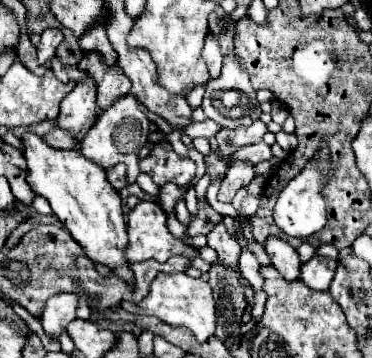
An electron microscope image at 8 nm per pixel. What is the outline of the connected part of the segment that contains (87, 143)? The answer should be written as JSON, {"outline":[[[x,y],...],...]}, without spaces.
{"outline":[[[127,95],[127,97],[117,99],[107,111],[103,111],[97,117],[95,125],[87,131],[87,135],[81,141],[81,153],[83,153],[83,157],[87,157],[89,161],[95,161],[105,171],[115,167],[117,163],[125,163],[129,169],[129,183],[135,183],[135,179],[141,173],[139,165],[137,165],[139,149],[147,143],[147,135],[149,135],[149,119],[139,109],[137,99],[133,95]]]}

